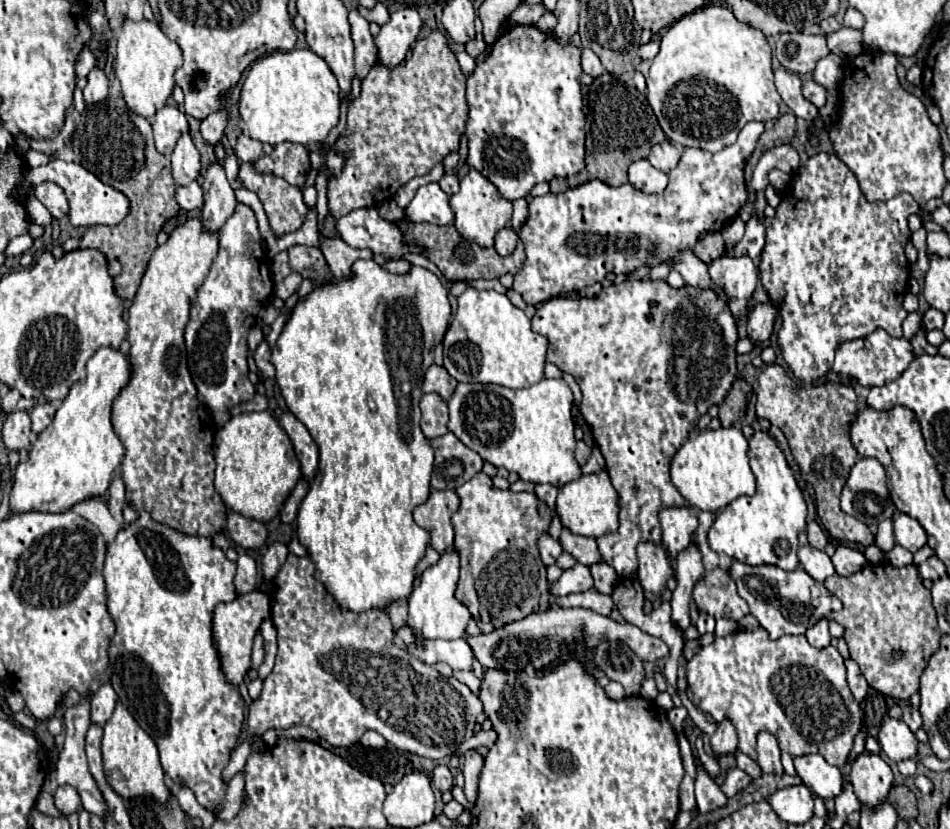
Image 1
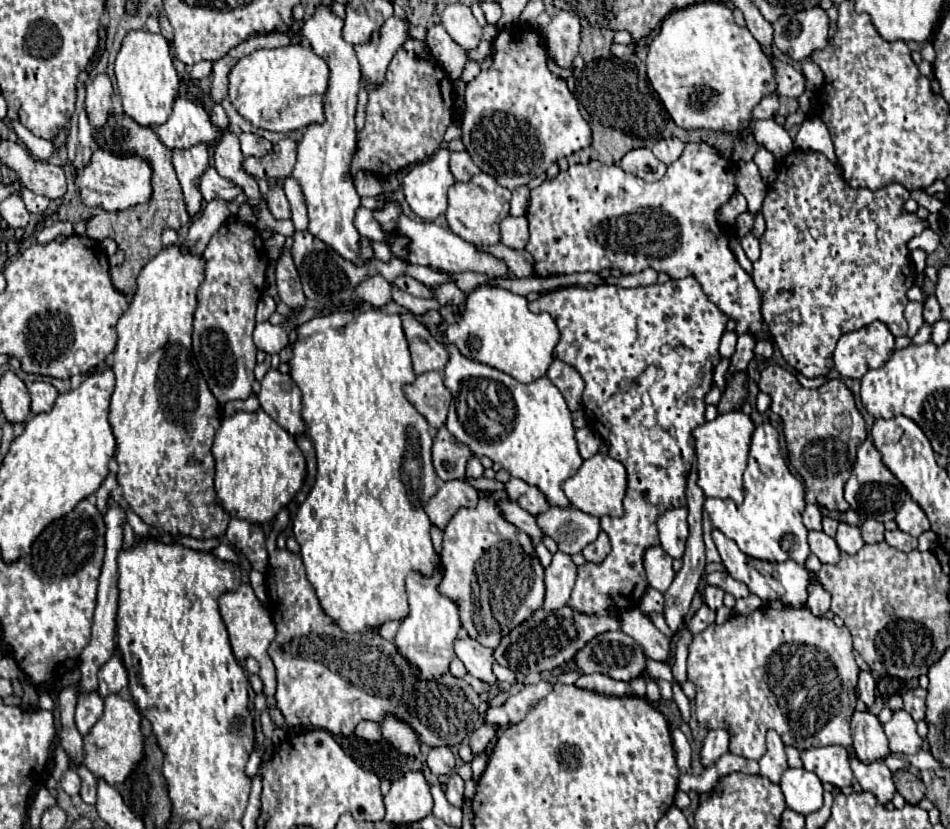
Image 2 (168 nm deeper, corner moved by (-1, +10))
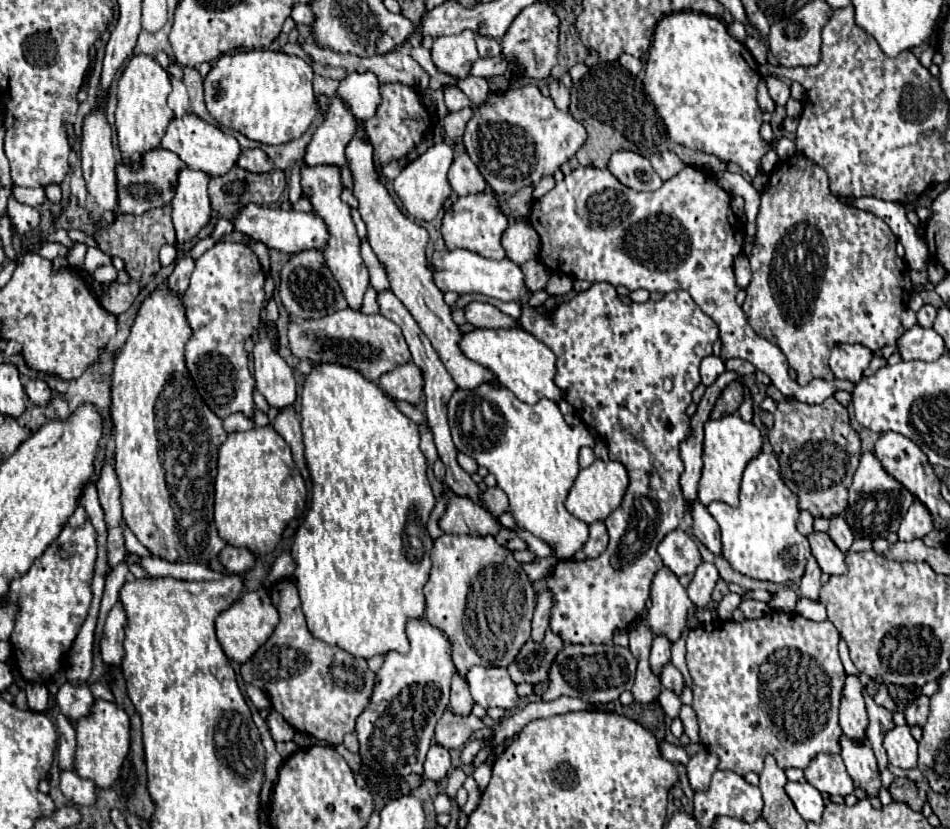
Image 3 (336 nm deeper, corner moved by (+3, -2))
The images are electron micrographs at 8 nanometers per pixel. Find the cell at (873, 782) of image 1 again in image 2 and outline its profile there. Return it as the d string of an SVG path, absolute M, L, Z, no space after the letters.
M855 712L851 718L851 734L853 734L855 754L861 762L871 764L875 760L885 760L891 754L883 726L873 714Z

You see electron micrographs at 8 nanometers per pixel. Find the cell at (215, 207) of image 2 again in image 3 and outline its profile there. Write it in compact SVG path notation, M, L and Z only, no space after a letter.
M183 258L177 262L173 274L169 276L169 282L167 282L167 288L179 296L183 296L187 292L187 286L189 286L189 276L193 272L193 266L195 266L195 260L193 258Z

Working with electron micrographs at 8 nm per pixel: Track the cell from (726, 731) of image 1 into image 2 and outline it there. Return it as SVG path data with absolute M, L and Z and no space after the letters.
M723 728L709 730L703 748L701 748L701 762L703 766L711 766L719 756L729 752L729 734Z

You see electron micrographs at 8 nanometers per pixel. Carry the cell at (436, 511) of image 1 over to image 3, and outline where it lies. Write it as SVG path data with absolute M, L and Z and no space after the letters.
M455 496L439 520L443 532L449 534L469 534L469 536L495 536L501 530L497 516L493 516L483 506L475 504L471 498Z

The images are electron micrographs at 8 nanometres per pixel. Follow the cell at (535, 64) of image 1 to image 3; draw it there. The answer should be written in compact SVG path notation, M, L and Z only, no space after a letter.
M513 86L503 96L491 94L483 106L475 108L473 118L467 122L463 142L467 154L477 164L493 192L499 198L509 198L509 194L515 194L519 188L537 184L547 174L555 174L561 164L565 164L583 146L585 138L587 134L583 124L579 124L569 112L555 108L553 100L545 98L537 86Z

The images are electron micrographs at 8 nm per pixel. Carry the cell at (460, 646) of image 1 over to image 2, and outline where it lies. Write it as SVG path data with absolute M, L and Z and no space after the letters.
M463 638L463 640L455 640L453 644L455 648L455 656L465 664L467 672L491 686L497 684L495 674L491 672L491 664L493 664L493 650L489 650L487 646L481 646L477 640L473 638Z

